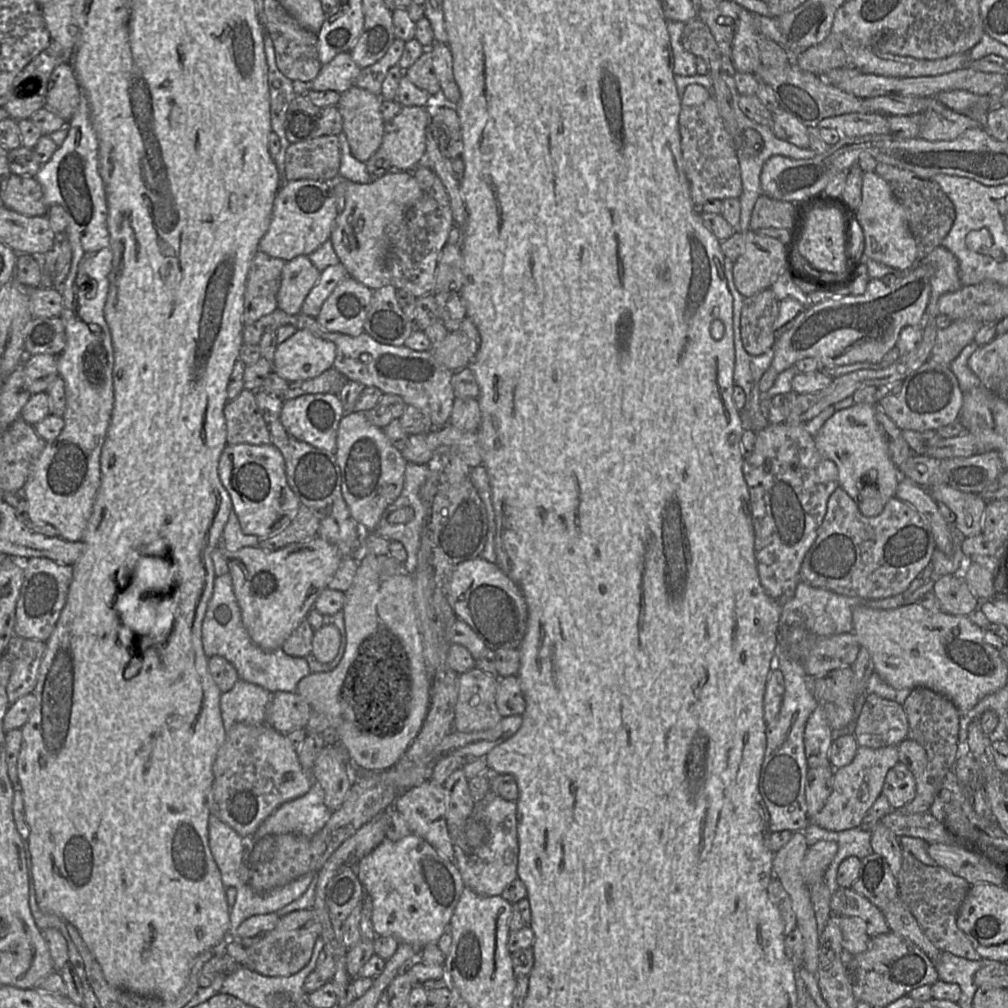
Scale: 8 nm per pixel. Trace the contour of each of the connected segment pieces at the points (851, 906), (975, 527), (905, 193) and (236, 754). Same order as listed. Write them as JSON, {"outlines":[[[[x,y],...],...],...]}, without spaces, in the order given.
{"outlines":[[[[838,888],[831,897],[831,915],[859,917],[866,923],[870,937],[890,932],[882,911],[864,896],[850,888]]],[[[947,484],[928,490],[936,502],[943,502],[956,516],[955,527],[964,537],[982,533],[982,519],[987,501],[979,494],[957,490]]],[[[880,162],[877,163],[875,172],[890,185],[895,198],[903,207],[916,242],[918,260],[922,260],[933,249],[941,246],[954,225],[953,201],[933,179],[920,178],[911,171]]],[[[235,723],[213,763],[213,784],[208,798],[210,813],[249,839],[282,804],[306,794],[314,780],[301,766],[287,736],[266,723]]]]}

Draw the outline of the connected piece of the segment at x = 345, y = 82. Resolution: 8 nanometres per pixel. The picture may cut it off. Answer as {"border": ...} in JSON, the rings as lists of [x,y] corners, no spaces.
{"border":[[[349,52],[337,54],[329,63],[322,65],[317,77],[310,82],[310,90],[333,90],[343,93],[352,86],[361,68]]]}

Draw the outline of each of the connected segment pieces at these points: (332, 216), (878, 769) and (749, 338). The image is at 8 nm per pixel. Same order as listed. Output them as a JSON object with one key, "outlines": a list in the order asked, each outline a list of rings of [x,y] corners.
{"outlines":[[[[310,179],[288,181],[281,185],[276,194],[272,219],[259,242],[259,250],[286,262],[299,255],[308,256],[330,239],[337,215],[336,199],[330,182]]],[[[897,745],[878,749],[859,746],[851,763],[834,770],[831,794],[813,822],[829,831],[859,827],[866,812],[882,794],[888,771],[898,761]]],[[[770,288],[744,299],[740,335],[748,354],[759,356],[774,346],[774,323],[779,313],[779,302]]]]}

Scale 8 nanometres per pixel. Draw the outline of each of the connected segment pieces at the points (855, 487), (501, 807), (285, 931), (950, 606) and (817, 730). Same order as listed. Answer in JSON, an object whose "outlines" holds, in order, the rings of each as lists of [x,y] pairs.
{"outlines":[[[[854,404],[849,408],[837,410],[814,437],[820,454],[836,464],[839,486],[866,517],[875,517],[883,511],[888,500],[895,497],[902,477],[890,459],[875,419],[875,409],[876,405]]],[[[488,791],[487,794],[483,799],[480,801],[475,802],[474,807],[472,809],[471,814],[466,818],[466,820],[463,822],[461,827],[457,829],[449,830],[448,826],[448,833],[451,839],[451,844],[452,844],[452,849],[453,849],[453,856],[454,859],[453,862],[458,868],[462,880],[464,882],[465,887],[470,888],[473,890],[475,893],[482,895],[482,896],[497,896],[501,895],[505,887],[510,884],[513,880],[518,878],[517,876],[517,863],[518,863],[518,840],[517,840],[517,818],[516,818],[516,811],[517,811],[517,806],[516,806],[516,801],[509,801],[505,800],[502,797],[498,796],[496,793],[492,791]]],[[[313,909],[294,911],[280,918],[274,929],[259,942],[247,949],[246,967],[264,976],[291,976],[302,970],[310,961],[316,940],[321,936],[322,925]]],[[[948,574],[936,579],[933,592],[940,603],[941,612],[968,616],[980,608],[980,601],[959,574]]],[[[818,705],[808,718],[804,731],[808,768],[831,765],[829,761],[829,750],[832,743],[831,731],[823,707]]]]}

